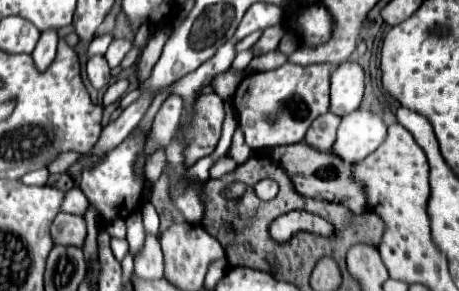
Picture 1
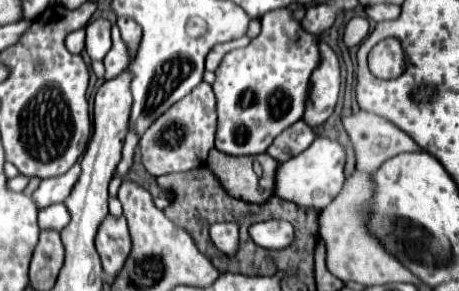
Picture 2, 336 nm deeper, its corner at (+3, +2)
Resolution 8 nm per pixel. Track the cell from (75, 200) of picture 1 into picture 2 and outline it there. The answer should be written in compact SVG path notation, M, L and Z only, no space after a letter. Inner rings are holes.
M63 203L59 205L51 205L39 211L39 227L41 229L57 229L61 231L63 227L67 227L71 215L67 211L67 207Z

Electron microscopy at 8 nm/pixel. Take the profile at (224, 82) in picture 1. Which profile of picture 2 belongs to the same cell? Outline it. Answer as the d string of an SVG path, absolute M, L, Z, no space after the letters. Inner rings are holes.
M245 35L245 37L241 37L241 39L235 39L235 41L227 41L227 43L219 43L219 45L215 45L215 47L209 51L209 55L207 55L205 69L207 69L207 71L215 71L215 69L219 67L221 59L223 59L229 51L239 49L239 47L247 47L249 43L251 43L251 39Z

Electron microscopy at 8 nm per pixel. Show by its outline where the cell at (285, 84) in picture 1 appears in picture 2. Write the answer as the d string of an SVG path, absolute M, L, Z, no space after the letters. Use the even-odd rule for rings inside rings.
M289 9L269 11L261 17L261 33L243 49L235 49L227 53L215 71L217 79L213 83L213 93L217 97L217 137L215 147L227 155L257 155L265 153L273 139L291 127L291 123L299 121L305 109L309 79L313 69L319 65L319 43L317 35L303 31L303 27L293 19Z

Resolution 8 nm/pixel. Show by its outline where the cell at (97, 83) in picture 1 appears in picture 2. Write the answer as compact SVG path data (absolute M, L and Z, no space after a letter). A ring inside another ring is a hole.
M95 19L85 27L87 41L85 51L91 57L91 61L101 61L107 51L111 49L111 23L107 19Z

